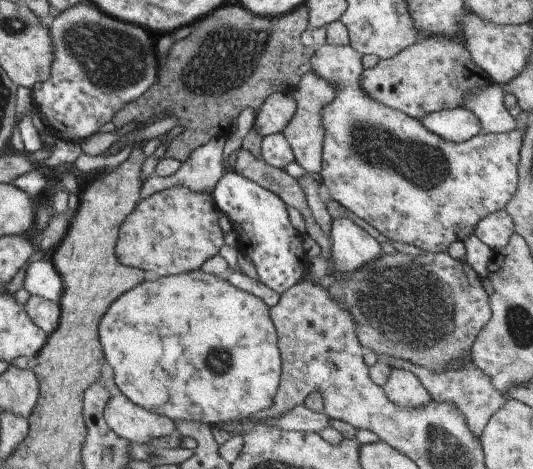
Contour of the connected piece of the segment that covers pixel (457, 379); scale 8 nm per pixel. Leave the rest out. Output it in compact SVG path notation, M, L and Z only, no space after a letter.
M472 362L465 367L459 367L443 373L432 373L415 365L411 365L410 371L415 374L417 380L425 387L431 399L453 403L463 413L470 431L478 437L489 417L494 412L497 412L506 401L500 395L500 392L494 389L490 378L484 375Z

